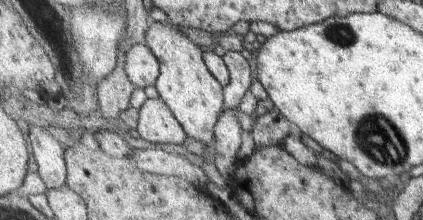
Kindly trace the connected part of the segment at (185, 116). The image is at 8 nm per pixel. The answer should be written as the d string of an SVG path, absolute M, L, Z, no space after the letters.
M153 21L146 33L146 43L160 62L160 75L155 84L159 98L171 108L189 137L203 145L213 145L218 120L224 111L224 86L207 68L205 49L189 40L172 21Z

